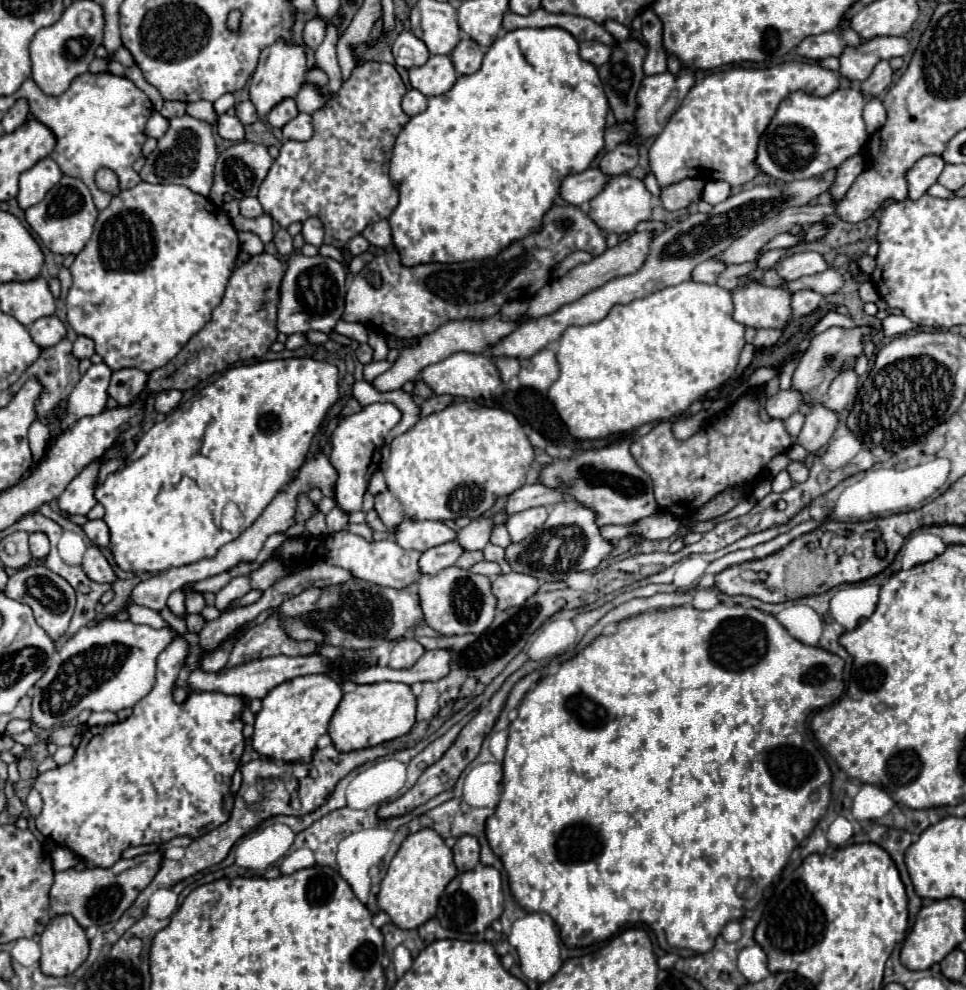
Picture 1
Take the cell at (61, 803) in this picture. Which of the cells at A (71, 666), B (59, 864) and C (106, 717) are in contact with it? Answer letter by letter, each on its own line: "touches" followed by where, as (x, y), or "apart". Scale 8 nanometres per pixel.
A: touches (156, 670)
B: touches (70, 850)
C: touches (102, 725)

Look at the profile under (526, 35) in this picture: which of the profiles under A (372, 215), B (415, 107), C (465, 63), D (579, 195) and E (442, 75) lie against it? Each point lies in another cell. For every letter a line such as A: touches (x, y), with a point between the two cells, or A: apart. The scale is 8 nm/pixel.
A: touches (389, 169)
B: touches (423, 110)
C: touches (478, 69)
D: touches (566, 176)
E: touches (446, 91)

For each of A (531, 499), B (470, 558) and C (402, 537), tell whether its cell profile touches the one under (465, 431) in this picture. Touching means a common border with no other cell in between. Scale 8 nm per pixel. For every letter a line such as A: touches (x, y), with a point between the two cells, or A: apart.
A: touches (517, 488)
B: apart
C: touches (427, 519)

